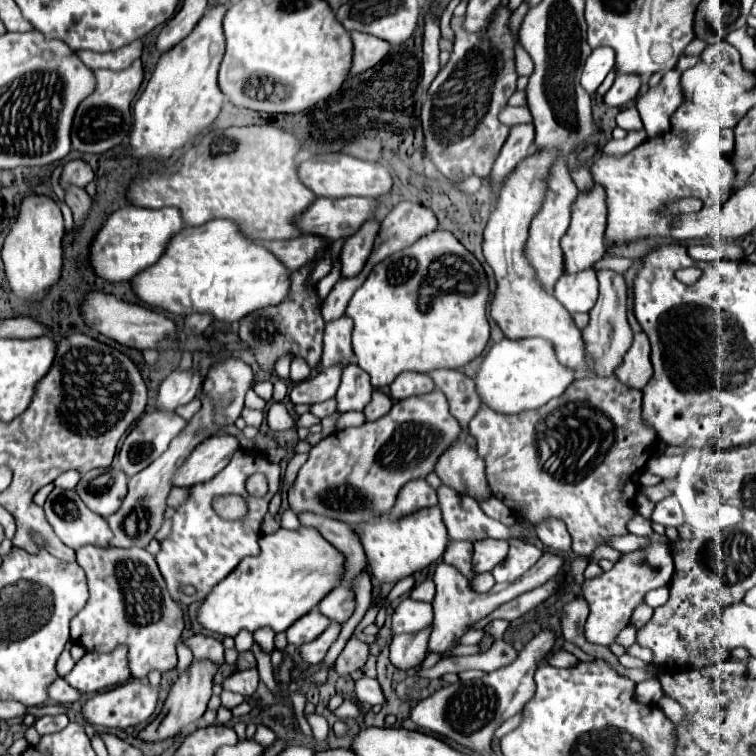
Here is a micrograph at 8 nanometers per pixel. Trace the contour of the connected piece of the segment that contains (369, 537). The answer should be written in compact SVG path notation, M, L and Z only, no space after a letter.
M421 508L413 514L407 514L397 520L373 520L373 522L361 522L357 528L359 540L363 544L369 572L375 576L381 584L395 584L435 560L439 560L445 552L445 546L449 542L447 528L443 526L441 510L435 508Z

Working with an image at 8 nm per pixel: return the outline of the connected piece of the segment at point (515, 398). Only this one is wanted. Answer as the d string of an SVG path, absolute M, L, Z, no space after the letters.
M539 338L527 340L507 340L495 342L475 370L475 390L485 406L499 414L521 414L527 410L537 410L553 398L559 398L567 386L575 380L571 370L557 362L551 346Z

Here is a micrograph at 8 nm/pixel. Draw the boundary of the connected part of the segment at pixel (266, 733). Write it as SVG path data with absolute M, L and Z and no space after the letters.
M263 726L263 730L257 730L257 732L255 732L255 736L253 736L253 740L255 740L257 744L265 746L265 748L267 748L275 738L277 738L277 736L275 736L275 734L273 734L273 730L269 730L267 726Z

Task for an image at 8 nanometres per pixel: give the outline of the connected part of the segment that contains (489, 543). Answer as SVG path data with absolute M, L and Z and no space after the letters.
M493 538L477 540L473 546L475 546L473 574L491 572L499 562L503 562L503 558L507 556L507 548L509 548L509 544L505 540L493 540Z

